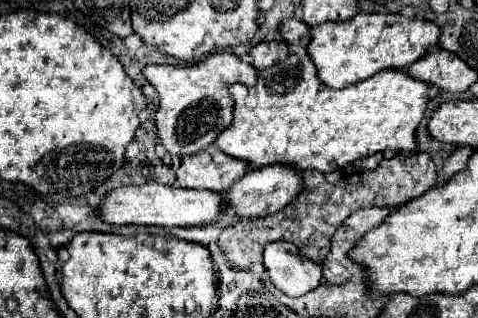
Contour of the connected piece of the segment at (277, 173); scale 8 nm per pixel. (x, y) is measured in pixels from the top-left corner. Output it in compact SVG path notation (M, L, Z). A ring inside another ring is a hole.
M272 164L272 166L254 168L246 172L244 178L240 178L230 190L224 192L224 200L236 210L238 216L258 218L258 216L268 216L282 210L282 206L288 206L288 202L294 200L302 190L304 186L302 186L300 170L286 164Z

